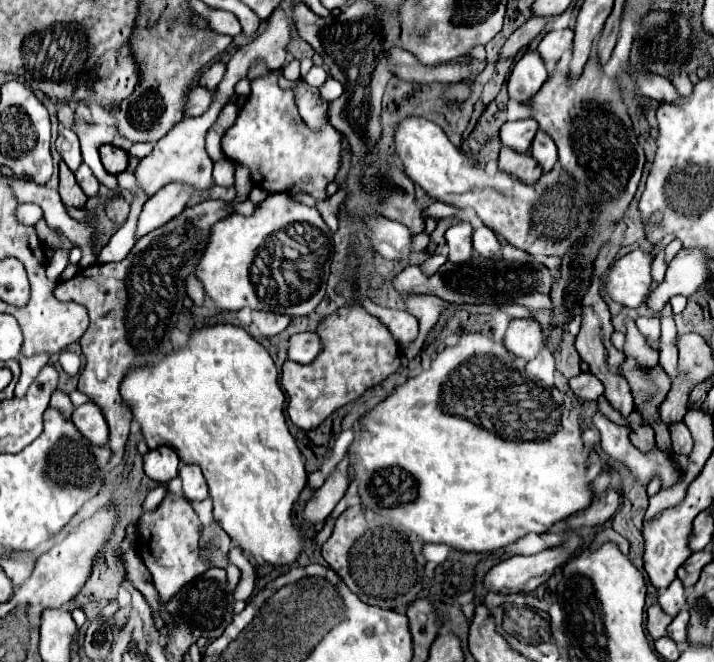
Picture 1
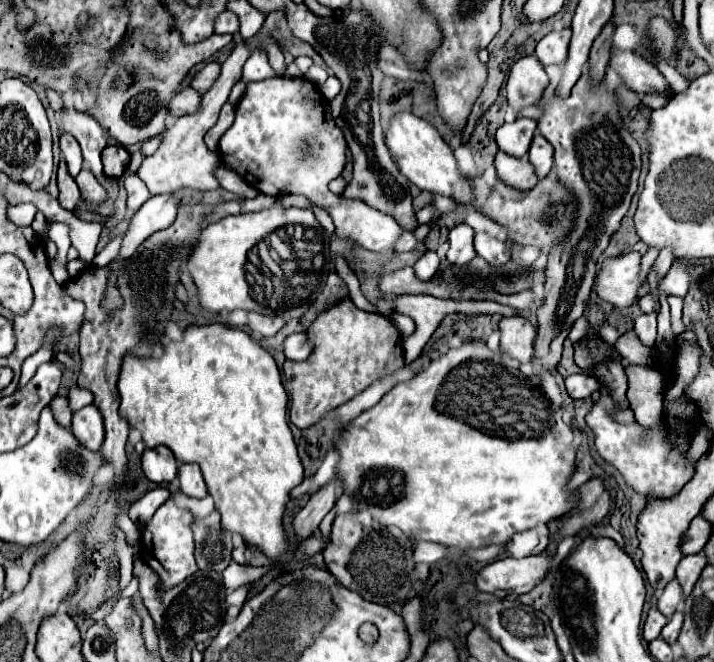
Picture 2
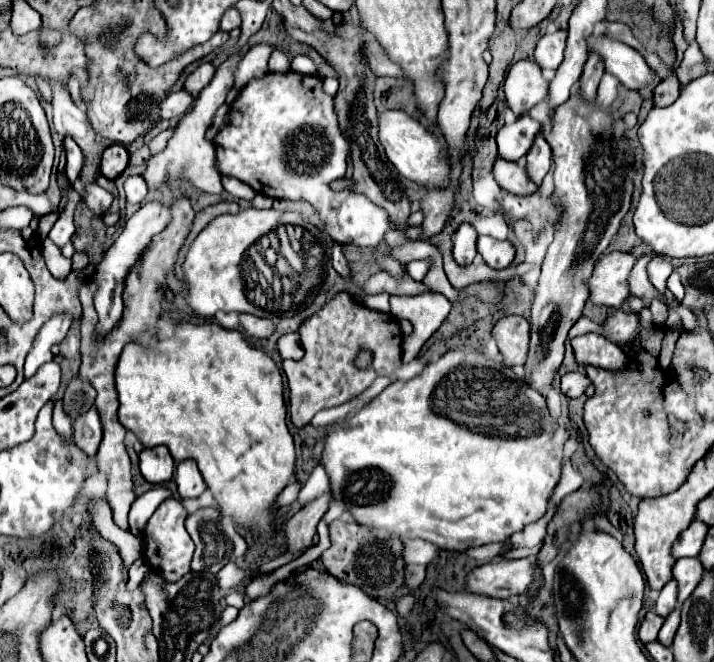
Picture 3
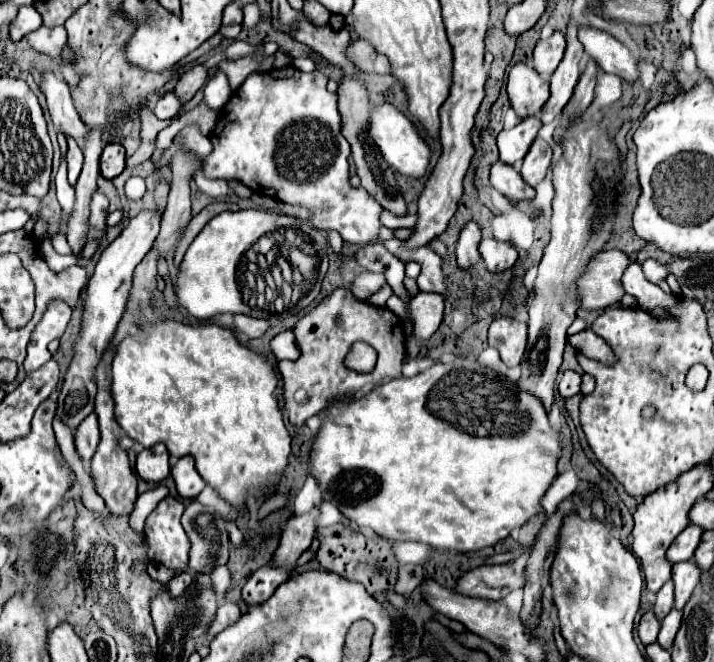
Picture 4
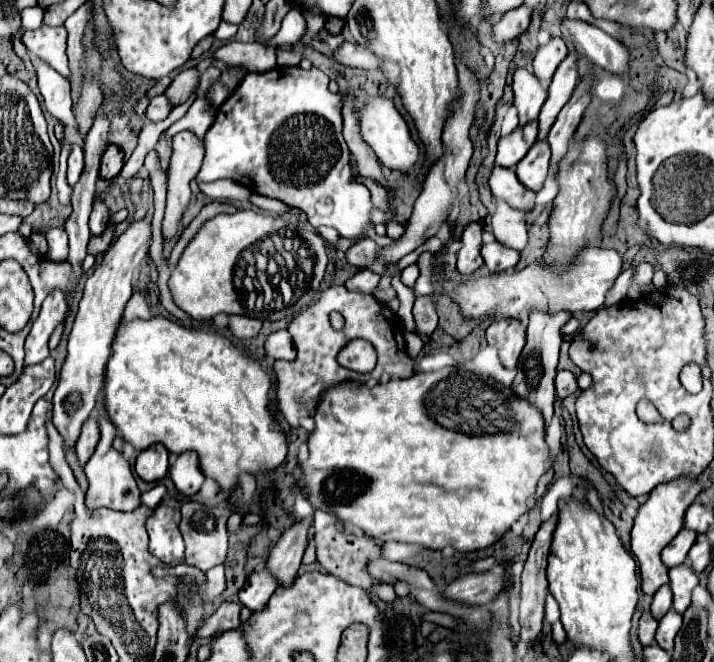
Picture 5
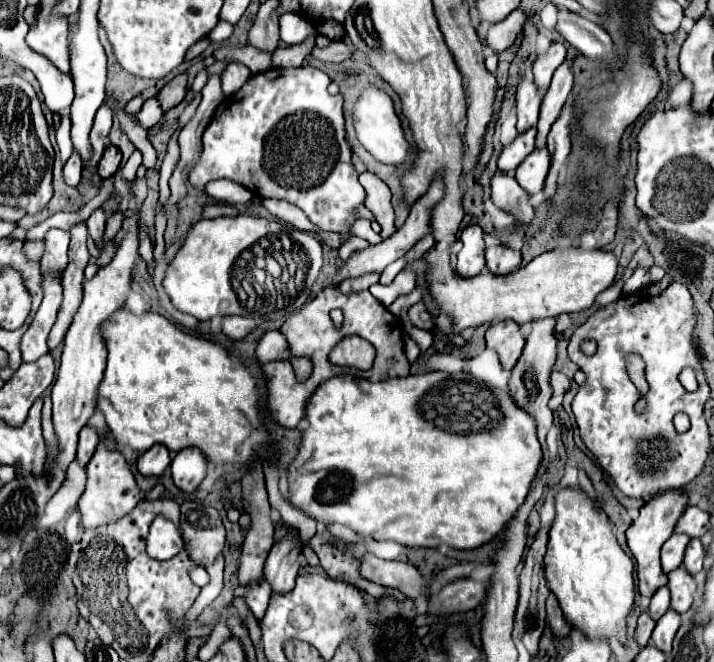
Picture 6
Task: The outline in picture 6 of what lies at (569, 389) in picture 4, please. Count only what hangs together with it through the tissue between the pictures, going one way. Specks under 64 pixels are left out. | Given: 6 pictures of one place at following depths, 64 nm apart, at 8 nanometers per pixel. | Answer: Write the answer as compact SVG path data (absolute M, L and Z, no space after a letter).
M552 372L550 376L550 386L554 390L554 396L564 396L566 390L570 388L570 380L562 372Z

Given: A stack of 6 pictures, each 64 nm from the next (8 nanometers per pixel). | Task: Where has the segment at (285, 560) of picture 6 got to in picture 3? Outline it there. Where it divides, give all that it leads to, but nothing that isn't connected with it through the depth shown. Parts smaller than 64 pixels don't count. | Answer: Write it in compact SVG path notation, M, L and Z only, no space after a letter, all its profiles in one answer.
M326 492L320 498L316 498L312 504L298 510L286 522L286 552L300 554L312 546L312 538L316 534L316 524L324 516L330 500L332 500L332 496L330 496L330 492Z

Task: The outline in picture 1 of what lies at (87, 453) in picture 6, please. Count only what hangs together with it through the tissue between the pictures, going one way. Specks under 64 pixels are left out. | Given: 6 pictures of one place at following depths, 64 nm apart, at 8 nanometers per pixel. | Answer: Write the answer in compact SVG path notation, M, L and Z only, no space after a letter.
M88 402L82 404L80 408L74 410L72 414L72 422L78 428L78 432L94 446L106 446L108 442L108 426L106 420L100 412L100 408L96 408L96 404Z

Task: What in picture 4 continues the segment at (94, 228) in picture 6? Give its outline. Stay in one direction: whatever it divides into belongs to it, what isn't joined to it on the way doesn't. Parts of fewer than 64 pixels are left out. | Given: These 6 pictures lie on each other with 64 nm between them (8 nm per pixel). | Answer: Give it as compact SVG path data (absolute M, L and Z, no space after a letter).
M100 190L94 192L90 208L92 208L90 226L96 230L104 230L106 228L106 216L108 216L108 198Z

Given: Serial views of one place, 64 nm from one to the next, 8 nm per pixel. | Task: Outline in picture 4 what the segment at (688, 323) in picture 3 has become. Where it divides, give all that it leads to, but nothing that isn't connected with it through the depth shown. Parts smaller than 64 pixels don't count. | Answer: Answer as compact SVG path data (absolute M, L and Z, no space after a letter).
M632 262L626 268L626 272L622 276L622 288L626 294L632 294L644 310L654 310L656 306L662 306L672 314L676 312L678 298L662 292L656 284L648 282L642 274L642 264L638 264L638 262Z

